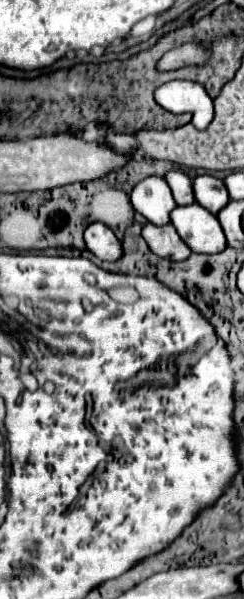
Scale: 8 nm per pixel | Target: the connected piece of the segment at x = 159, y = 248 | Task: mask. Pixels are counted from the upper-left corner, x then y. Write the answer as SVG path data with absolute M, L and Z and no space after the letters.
M147 224L147 226L143 226L143 238L149 244L151 252L161 258L181 262L181 260L189 258L189 254L191 254L189 246L179 238L177 230L171 224L165 224L165 226Z

